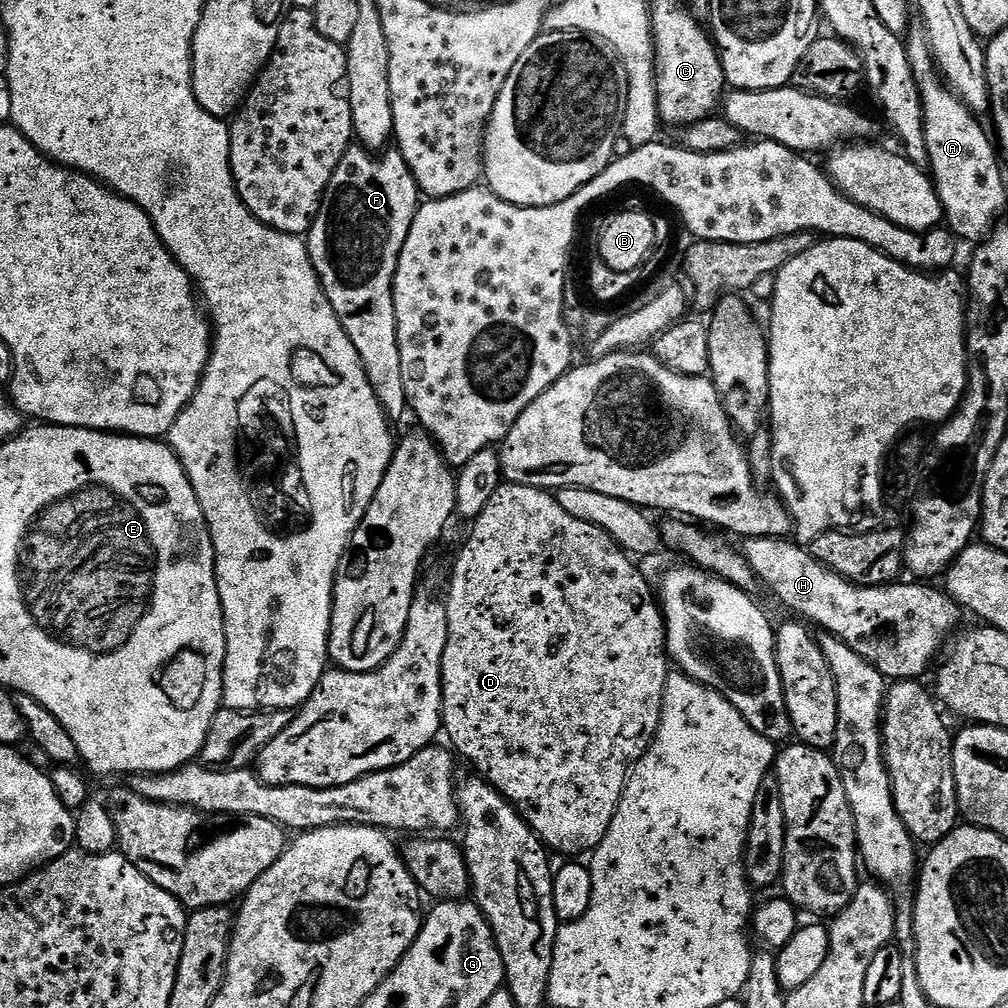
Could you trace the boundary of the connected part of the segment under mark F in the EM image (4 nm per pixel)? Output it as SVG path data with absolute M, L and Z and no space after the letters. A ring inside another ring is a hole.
M350 146L335 168L319 213L311 221L310 234L306 236L311 264L319 276L327 300L350 342L354 342L354 350L358 350L366 378L389 421L402 419L408 408L406 386L402 386L402 354L398 350L392 286L397 260L421 200L417 180L410 174L405 159L397 149L390 148L374 155L362 146Z

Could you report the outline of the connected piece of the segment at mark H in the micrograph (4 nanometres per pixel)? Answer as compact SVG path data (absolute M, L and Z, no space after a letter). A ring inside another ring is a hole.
M754 536L743 544L743 558L761 585L764 583L790 611L797 612L797 617L817 629L824 628L820 630L850 646L889 681L923 677L940 643L942 648L957 631L962 609L947 591L927 588L924 582L857 584L830 570L815 560L807 547L788 538Z

